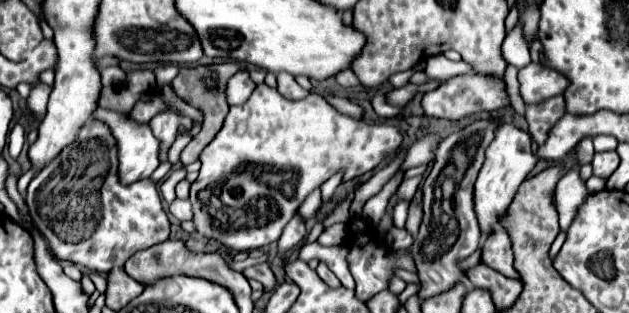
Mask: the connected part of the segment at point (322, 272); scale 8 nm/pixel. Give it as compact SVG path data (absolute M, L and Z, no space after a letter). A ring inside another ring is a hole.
M319 262L319 266L317 266L317 274L331 286L331 288L337 288L339 286L339 282L337 282L337 278L333 276L333 272L329 270L329 266L325 264L325 262Z

